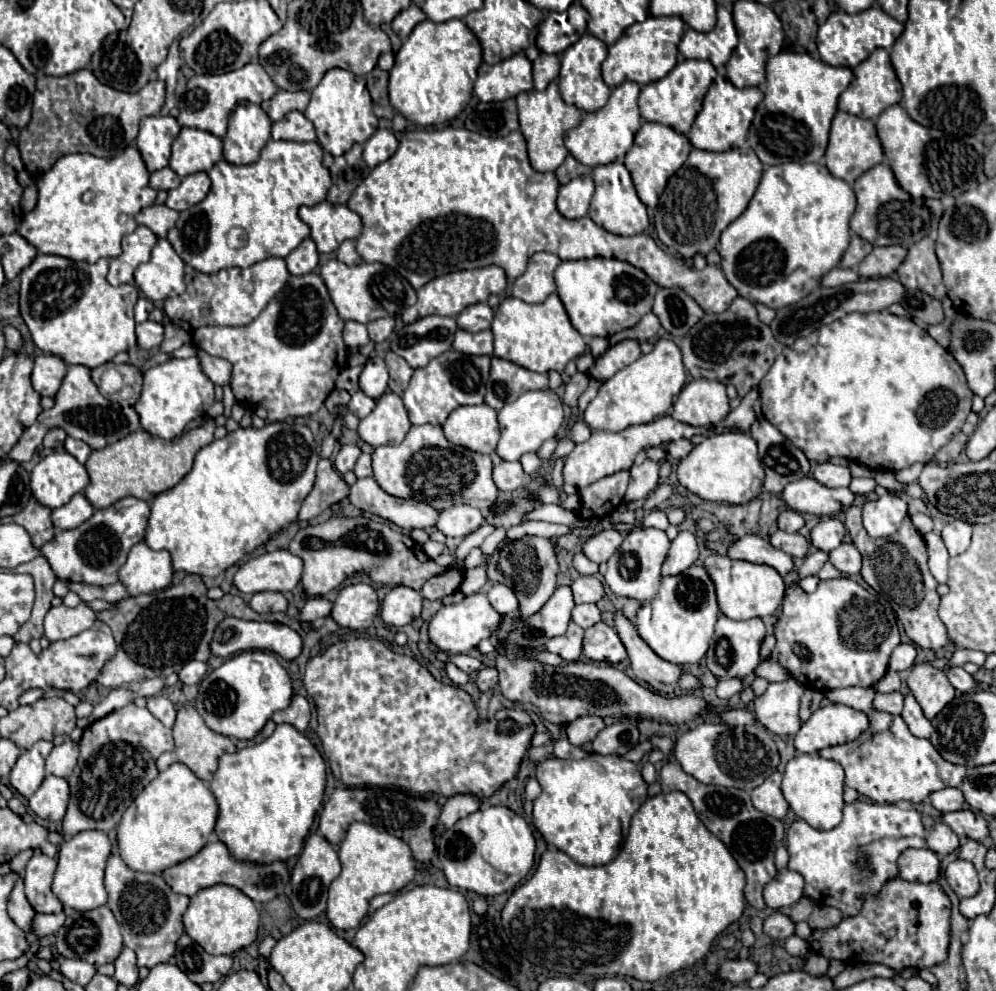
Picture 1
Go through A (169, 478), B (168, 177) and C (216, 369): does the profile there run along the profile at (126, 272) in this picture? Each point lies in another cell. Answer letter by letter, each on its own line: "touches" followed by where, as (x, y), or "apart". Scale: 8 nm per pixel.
A: apart
B: apart
C: apart

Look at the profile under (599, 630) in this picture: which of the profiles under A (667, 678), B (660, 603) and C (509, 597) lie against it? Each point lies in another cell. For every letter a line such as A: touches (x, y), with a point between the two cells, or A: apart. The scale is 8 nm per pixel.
A: touches (621, 641)
B: apart
C: apart

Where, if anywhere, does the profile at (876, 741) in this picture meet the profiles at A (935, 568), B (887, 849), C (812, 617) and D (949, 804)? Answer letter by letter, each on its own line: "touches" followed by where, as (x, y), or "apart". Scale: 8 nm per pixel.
A: apart
B: touches (879, 802)
C: touches (849, 686)
D: touches (942, 789)

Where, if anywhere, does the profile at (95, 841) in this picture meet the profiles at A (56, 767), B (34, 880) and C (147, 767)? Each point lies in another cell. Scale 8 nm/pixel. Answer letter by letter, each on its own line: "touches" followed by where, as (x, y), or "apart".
A: apart
B: touches (51, 884)
C: touches (85, 830)

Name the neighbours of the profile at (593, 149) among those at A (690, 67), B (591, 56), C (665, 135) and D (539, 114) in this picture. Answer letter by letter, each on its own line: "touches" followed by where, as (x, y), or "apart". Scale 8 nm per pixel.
A: touches (638, 105)
B: touches (600, 107)
C: touches (633, 141)
D: touches (570, 129)

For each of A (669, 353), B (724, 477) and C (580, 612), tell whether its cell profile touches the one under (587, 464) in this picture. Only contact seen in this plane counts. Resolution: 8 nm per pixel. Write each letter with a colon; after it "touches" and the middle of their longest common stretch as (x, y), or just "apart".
A: touches (630, 425)
B: touches (722, 433)
C: apart

